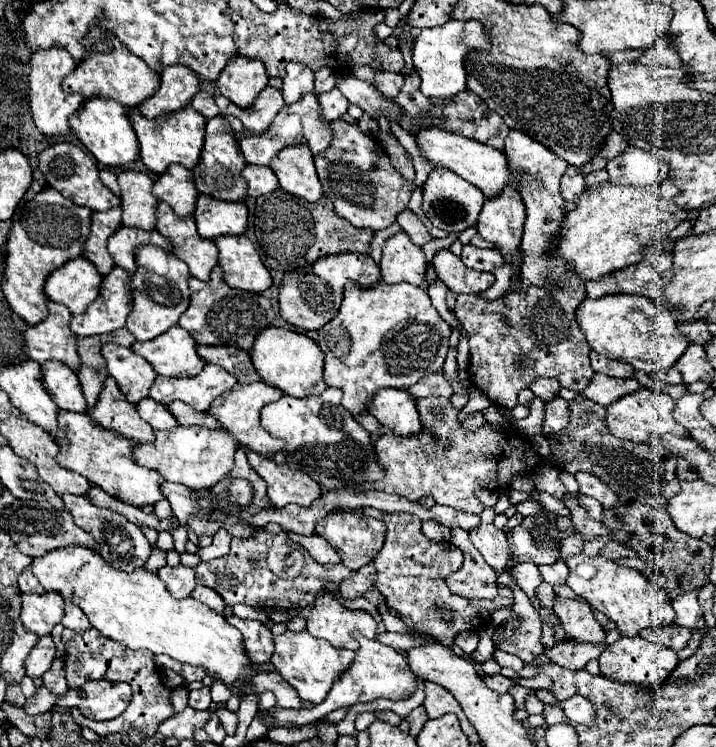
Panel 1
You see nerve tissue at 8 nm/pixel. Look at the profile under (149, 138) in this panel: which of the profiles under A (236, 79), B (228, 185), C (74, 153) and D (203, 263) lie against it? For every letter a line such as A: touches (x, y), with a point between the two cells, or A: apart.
A: apart
B: touches (202, 145)
C: apart
D: apart

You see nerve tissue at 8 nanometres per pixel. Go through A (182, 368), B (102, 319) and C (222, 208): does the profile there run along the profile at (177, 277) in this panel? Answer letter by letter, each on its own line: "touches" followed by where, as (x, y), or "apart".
A: touches (157, 336)
B: touches (131, 300)
C: apart

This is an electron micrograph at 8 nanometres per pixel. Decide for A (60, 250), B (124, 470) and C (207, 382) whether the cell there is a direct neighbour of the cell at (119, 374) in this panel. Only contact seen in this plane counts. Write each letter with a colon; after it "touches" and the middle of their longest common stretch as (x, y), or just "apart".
A: apart
B: apart
C: touches (151, 385)

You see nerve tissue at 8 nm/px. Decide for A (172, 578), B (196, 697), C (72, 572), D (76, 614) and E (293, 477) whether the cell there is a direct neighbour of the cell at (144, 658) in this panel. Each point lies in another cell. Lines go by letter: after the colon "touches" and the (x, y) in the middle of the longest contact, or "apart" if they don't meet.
A: apart
B: apart
C: touches (120, 642)
D: touches (76, 630)
E: apart

